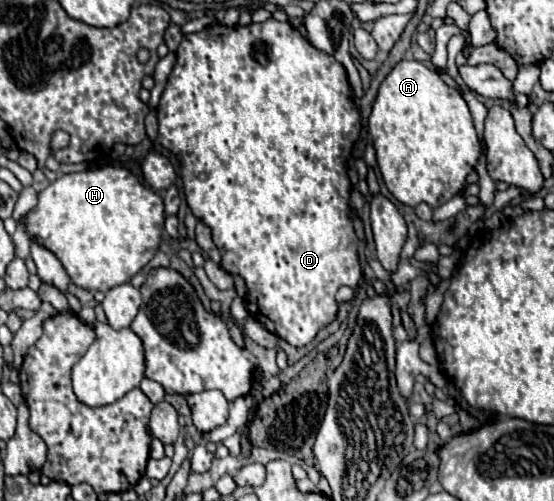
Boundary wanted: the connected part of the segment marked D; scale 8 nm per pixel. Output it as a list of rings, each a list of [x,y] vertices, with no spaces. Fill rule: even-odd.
[[[274,18],[262,24],[248,26],[224,26],[212,24],[200,32],[186,34],[176,50],[176,66],[168,76],[168,84],[162,92],[158,104],[158,142],[176,154],[180,162],[180,174],[184,182],[186,202],[192,214],[212,228],[212,238],[222,254],[222,268],[230,274],[240,274],[248,286],[246,308],[248,312],[266,326],[272,334],[284,338],[292,346],[308,344],[320,328],[330,324],[336,318],[336,290],[340,286],[356,288],[362,278],[362,268],[358,260],[358,244],[350,218],[348,198],[350,198],[350,180],[346,174],[346,160],[350,150],[360,134],[360,114],[354,102],[350,100],[348,76],[340,62],[334,56],[326,56],[326,52],[318,52],[290,22],[278,22]]]

